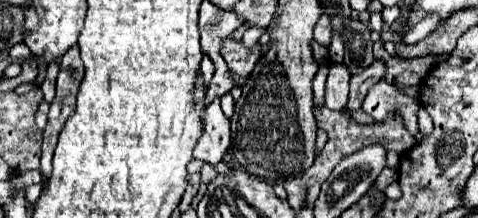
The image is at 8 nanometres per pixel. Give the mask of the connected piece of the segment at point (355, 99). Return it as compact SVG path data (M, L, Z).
M374 62L368 68L364 68L364 72L352 76L352 80L350 80L350 98L348 98L348 104L344 106L344 112L360 110L368 90L384 76L384 70L386 68L384 68L382 62Z

